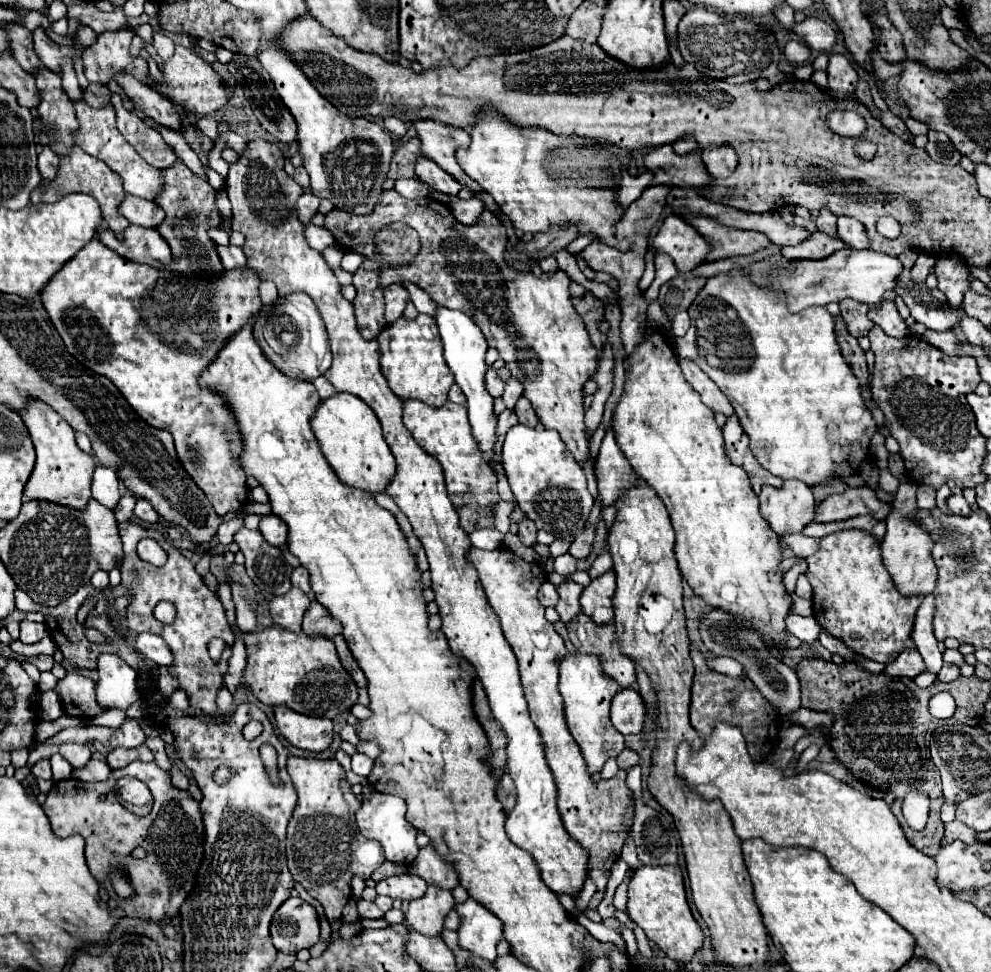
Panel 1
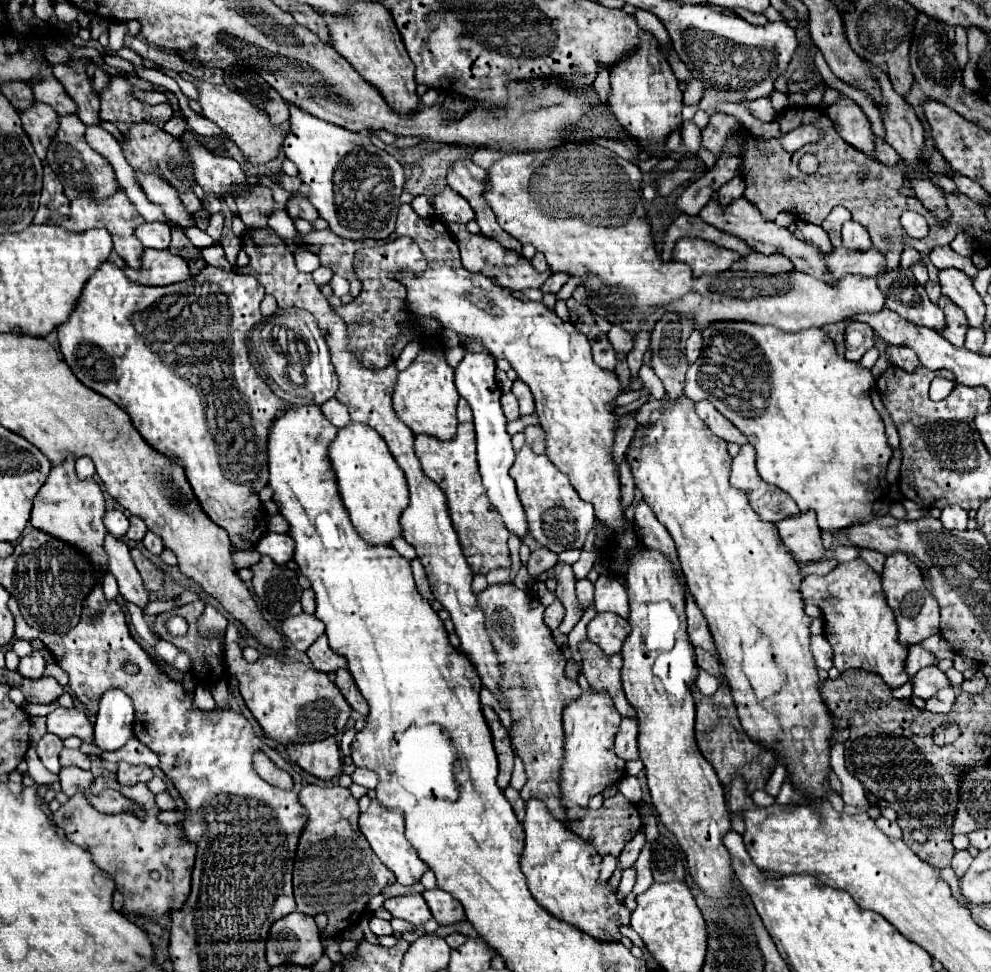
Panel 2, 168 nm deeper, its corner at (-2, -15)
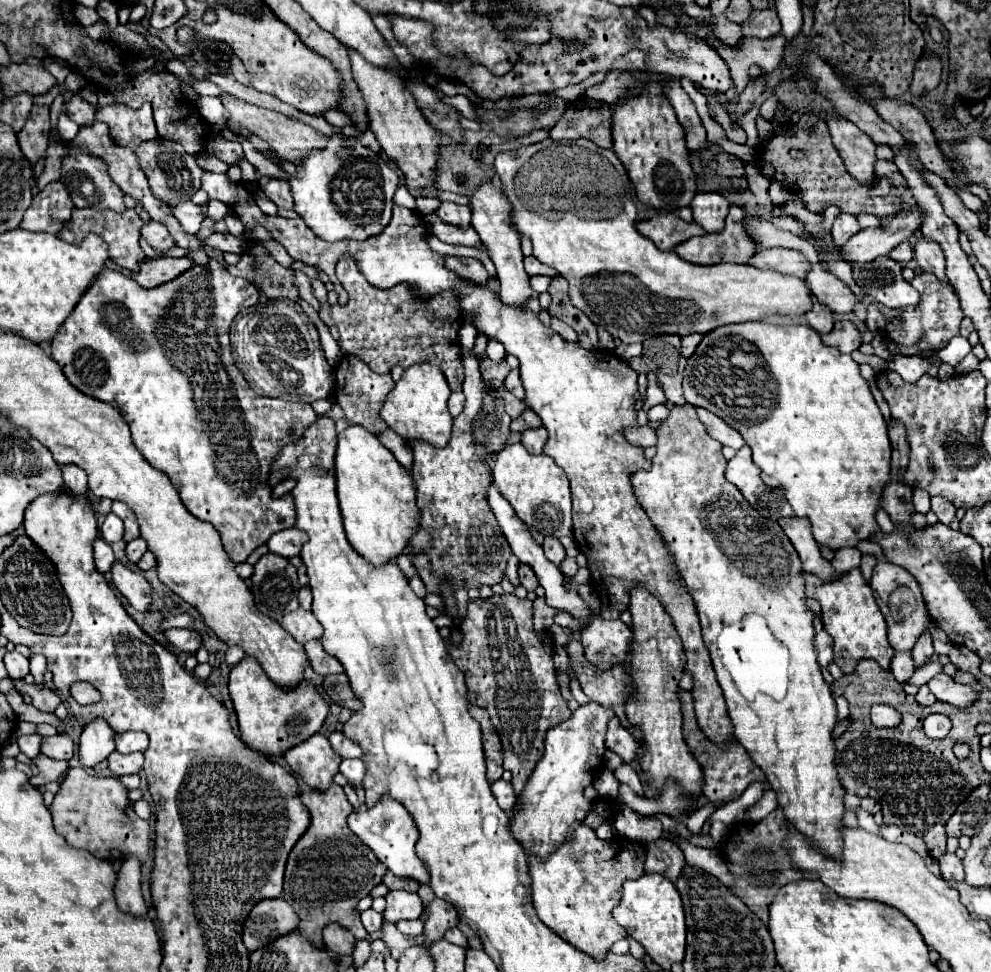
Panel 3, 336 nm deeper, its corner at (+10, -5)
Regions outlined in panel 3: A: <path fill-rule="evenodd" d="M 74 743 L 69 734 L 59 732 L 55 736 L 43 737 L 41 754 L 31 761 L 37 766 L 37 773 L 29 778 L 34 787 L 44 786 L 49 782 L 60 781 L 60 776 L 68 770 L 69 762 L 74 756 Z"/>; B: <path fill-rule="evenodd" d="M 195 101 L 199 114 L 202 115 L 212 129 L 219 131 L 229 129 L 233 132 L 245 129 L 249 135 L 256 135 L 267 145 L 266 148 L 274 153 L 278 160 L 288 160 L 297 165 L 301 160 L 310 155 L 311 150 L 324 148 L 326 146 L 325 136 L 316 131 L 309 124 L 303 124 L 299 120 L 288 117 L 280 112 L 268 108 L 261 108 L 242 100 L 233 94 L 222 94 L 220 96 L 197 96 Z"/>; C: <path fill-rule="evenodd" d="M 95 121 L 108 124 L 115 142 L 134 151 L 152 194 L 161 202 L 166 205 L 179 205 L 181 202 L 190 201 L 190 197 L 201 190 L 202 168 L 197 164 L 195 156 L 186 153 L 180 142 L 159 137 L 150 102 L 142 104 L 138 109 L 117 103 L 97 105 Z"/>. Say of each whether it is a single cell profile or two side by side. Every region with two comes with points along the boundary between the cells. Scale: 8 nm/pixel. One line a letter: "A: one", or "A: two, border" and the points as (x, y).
A: two, border (41, 754), (54, 758), (67, 761)
B: two, border (216, 98), (221, 101), (227, 115), (225, 122), (227, 127)
C: two, border (159, 137), (143, 140), (133, 150)

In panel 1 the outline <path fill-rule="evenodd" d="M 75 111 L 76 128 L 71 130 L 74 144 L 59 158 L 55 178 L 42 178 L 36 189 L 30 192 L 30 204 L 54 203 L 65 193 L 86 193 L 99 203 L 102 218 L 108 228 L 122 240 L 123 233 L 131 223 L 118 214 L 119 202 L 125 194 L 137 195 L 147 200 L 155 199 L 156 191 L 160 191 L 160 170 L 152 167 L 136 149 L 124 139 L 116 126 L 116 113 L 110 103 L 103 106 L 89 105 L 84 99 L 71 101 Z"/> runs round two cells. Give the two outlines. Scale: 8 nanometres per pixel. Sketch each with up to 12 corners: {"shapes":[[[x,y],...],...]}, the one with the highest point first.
{"shapes":[[[71,101],[71,140],[122,178],[155,199],[160,170],[118,131],[113,105]],[[72,144],[55,178],[42,178],[30,204],[86,193],[122,240],[131,223],[118,214],[122,178]]]}

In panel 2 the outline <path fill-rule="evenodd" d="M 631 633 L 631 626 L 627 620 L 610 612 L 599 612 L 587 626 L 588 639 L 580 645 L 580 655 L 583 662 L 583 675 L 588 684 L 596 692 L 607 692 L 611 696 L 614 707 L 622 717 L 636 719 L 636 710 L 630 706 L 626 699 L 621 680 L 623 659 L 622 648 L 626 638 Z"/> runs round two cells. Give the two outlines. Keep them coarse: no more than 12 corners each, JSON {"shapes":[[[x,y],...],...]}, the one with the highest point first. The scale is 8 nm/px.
{"shapes":[[[610,612],[596,613],[587,640],[605,656],[621,655],[630,623]],[[580,645],[583,675],[607,692],[622,717],[636,719],[623,689],[622,656]]]}

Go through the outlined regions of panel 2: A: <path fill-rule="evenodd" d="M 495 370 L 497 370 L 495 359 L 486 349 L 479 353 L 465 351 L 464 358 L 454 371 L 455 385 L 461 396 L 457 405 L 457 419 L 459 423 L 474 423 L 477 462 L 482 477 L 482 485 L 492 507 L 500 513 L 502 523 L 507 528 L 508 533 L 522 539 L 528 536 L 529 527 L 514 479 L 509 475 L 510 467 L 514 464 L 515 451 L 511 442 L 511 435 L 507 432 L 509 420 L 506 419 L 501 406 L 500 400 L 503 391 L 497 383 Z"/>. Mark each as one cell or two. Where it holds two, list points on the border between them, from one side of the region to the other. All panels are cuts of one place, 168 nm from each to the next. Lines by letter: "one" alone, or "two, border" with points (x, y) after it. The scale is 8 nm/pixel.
A: two, border (461, 398), (469, 405), (473, 422)

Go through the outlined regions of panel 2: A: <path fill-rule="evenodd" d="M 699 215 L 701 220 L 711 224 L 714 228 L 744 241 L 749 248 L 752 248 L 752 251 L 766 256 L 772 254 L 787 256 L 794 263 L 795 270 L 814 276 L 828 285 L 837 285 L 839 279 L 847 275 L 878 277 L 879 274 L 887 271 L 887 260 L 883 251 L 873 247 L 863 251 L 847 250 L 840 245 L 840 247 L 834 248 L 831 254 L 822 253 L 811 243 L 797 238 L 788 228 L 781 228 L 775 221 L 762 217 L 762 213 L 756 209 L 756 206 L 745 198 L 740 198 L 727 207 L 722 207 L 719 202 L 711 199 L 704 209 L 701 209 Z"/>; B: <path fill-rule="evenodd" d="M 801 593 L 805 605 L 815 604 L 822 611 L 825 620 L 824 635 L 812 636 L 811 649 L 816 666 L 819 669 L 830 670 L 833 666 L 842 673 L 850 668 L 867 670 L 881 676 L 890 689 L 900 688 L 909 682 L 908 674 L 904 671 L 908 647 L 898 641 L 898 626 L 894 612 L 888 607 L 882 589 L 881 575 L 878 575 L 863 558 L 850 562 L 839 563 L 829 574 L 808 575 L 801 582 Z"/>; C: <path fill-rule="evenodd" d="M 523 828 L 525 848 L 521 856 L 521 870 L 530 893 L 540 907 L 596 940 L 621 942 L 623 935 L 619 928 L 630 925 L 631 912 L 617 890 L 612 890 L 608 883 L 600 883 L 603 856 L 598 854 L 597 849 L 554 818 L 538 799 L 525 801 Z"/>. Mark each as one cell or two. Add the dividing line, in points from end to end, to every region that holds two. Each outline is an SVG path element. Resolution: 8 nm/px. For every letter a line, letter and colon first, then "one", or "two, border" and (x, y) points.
A: two, border (823, 253), (822, 255), (828, 270), (838, 279)
B: two, border (825, 634), (825, 638), (833, 649), (832, 663), (834, 665)
C: one

